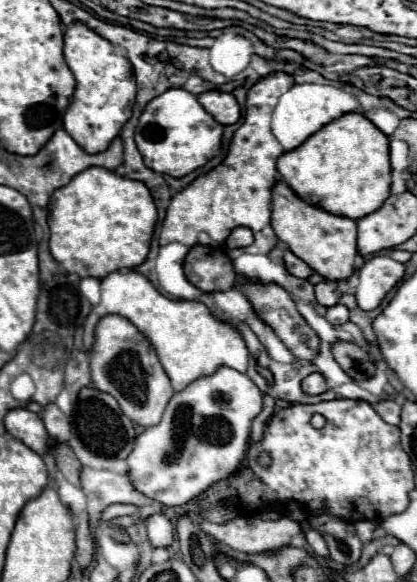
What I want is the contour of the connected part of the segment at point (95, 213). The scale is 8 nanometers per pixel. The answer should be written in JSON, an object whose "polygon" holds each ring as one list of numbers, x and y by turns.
{"polygon":[[89,167,87,171,75,175,71,183,59,187,59,191,51,195,48,216,49,249,55,261,59,261,65,267,65,271,77,273,79,277,103,279,111,271,119,271,123,267,133,269,147,259,155,223,157,209,145,183,119,177,115,171,107,171,105,167]]}

